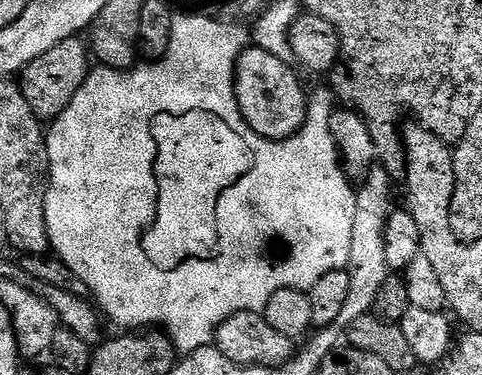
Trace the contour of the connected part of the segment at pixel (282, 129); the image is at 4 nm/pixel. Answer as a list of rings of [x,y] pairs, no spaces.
[[[258,45],[246,46],[237,59],[235,86],[237,104],[251,129],[264,139],[290,139],[301,130],[309,114],[307,91],[301,88],[290,64]]]

